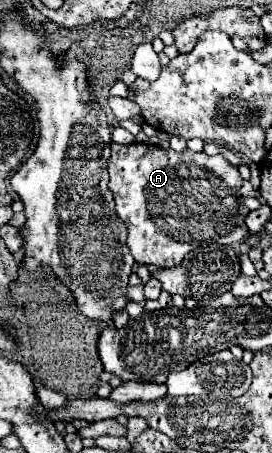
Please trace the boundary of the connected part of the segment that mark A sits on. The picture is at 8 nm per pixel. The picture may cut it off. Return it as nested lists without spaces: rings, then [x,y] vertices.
[[[147,143],[111,145],[109,189],[115,195],[117,217],[127,225],[127,247],[135,261],[143,265],[155,265],[161,269],[177,267],[201,241],[245,241],[249,235],[245,225],[249,209],[239,193],[241,183],[243,179],[237,167],[229,165],[223,155],[209,157],[207,153],[193,153],[189,149],[175,153],[173,149],[159,149]]]

